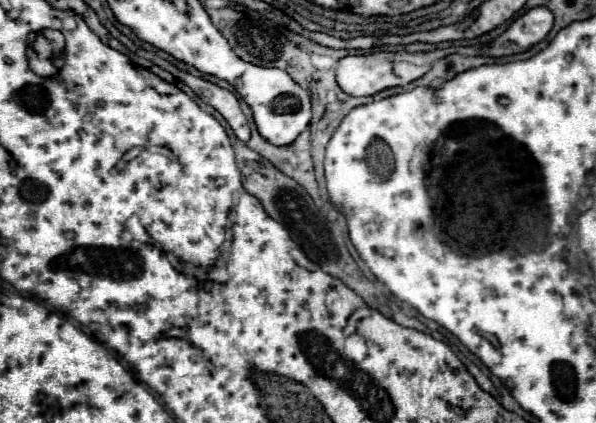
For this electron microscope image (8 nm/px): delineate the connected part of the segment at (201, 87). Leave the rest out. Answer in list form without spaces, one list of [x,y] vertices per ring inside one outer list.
[[[179,72],[179,78],[197,94],[197,98],[201,98],[205,104],[213,106],[227,120],[227,124],[231,126],[231,130],[235,132],[235,136],[239,140],[243,140],[243,142],[249,140],[251,132],[247,126],[247,118],[241,112],[239,100],[229,90],[223,90],[223,88],[219,88],[219,86],[215,86],[203,78],[191,76],[187,72]]]

